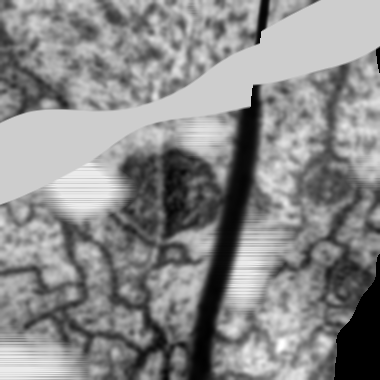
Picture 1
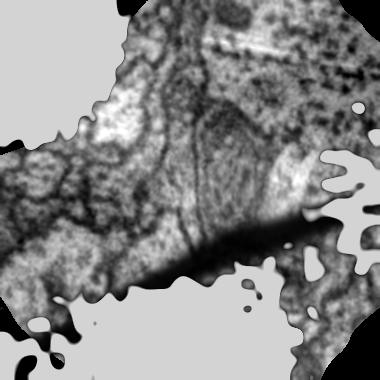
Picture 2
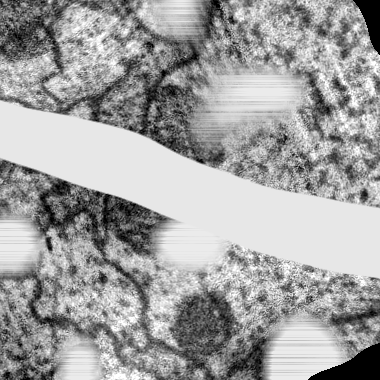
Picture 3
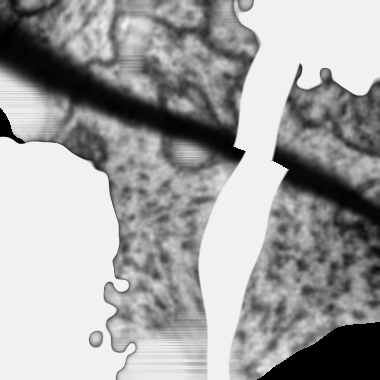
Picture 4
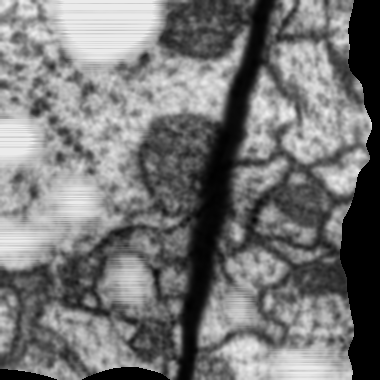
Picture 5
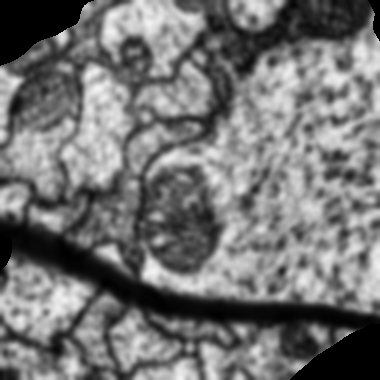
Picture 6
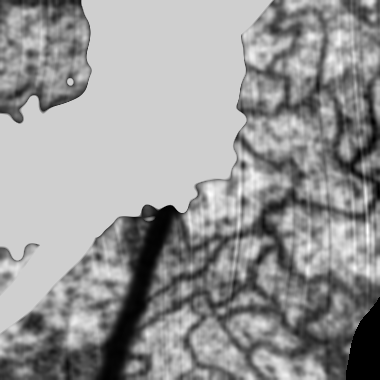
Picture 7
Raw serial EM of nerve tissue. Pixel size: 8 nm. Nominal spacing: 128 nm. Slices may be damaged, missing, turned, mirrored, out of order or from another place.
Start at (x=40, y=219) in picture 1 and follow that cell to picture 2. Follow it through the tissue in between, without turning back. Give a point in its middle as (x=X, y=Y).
(x=114, y=104)

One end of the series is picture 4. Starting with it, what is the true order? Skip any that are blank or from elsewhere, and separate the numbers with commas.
4, 6, 3, 5, 1, 7, 2

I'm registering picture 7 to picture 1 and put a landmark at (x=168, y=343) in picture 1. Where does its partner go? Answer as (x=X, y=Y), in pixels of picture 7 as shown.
(x=283, y=193)

